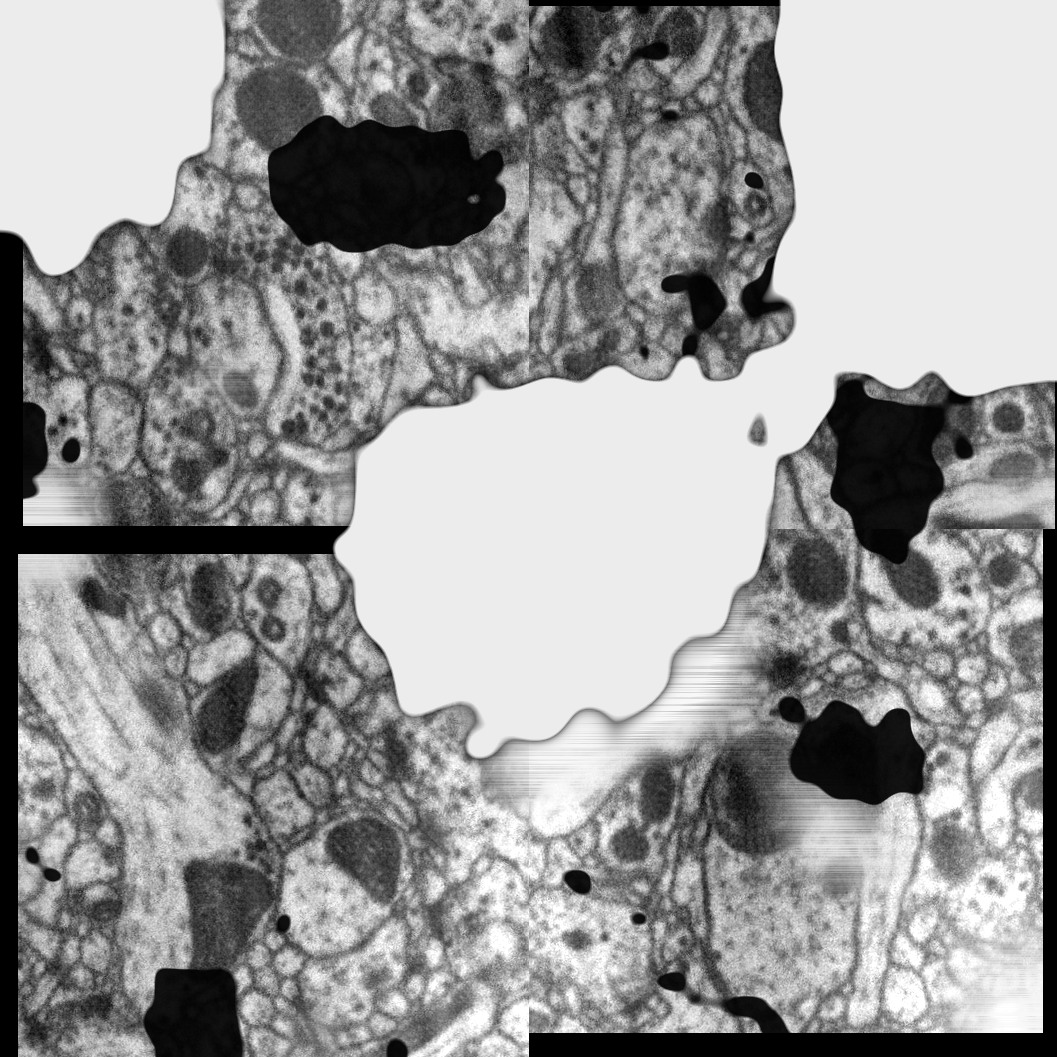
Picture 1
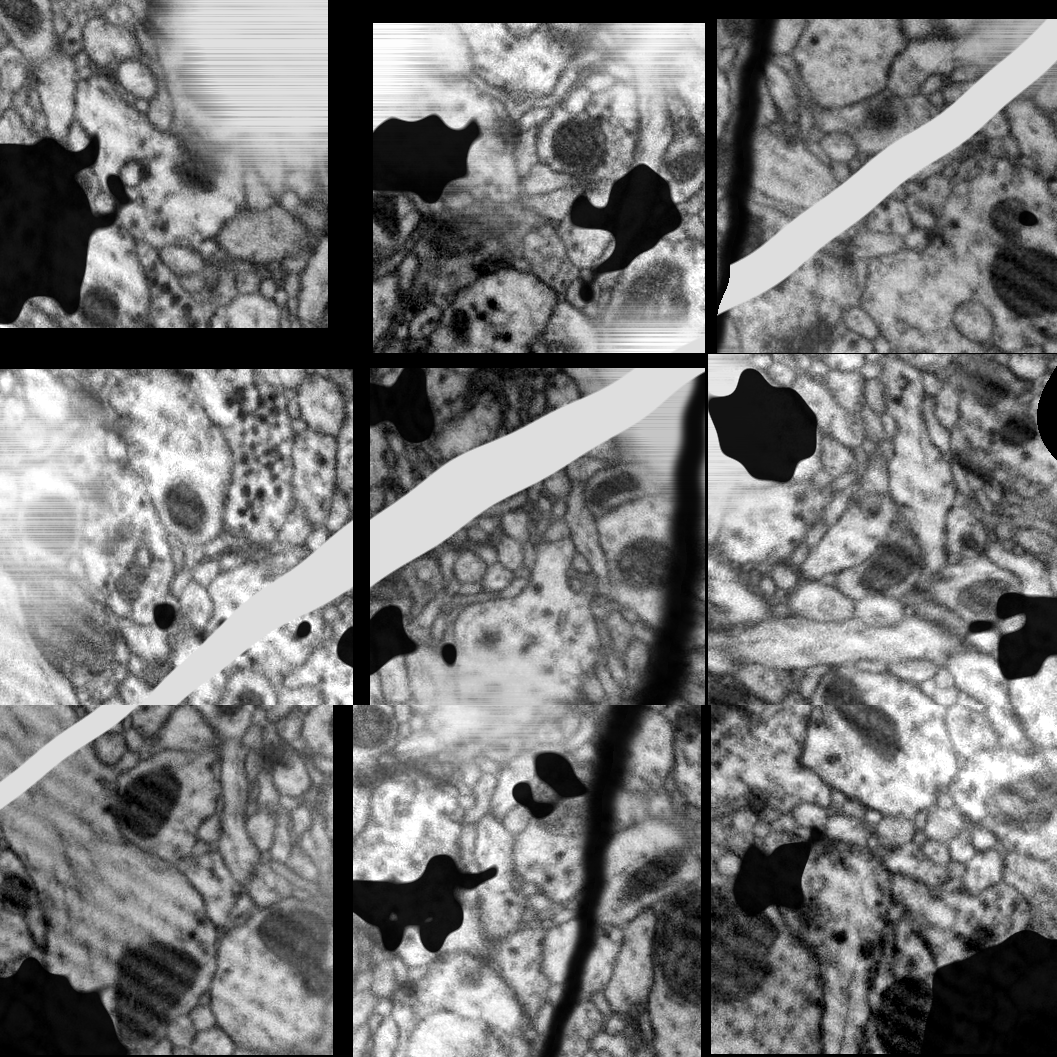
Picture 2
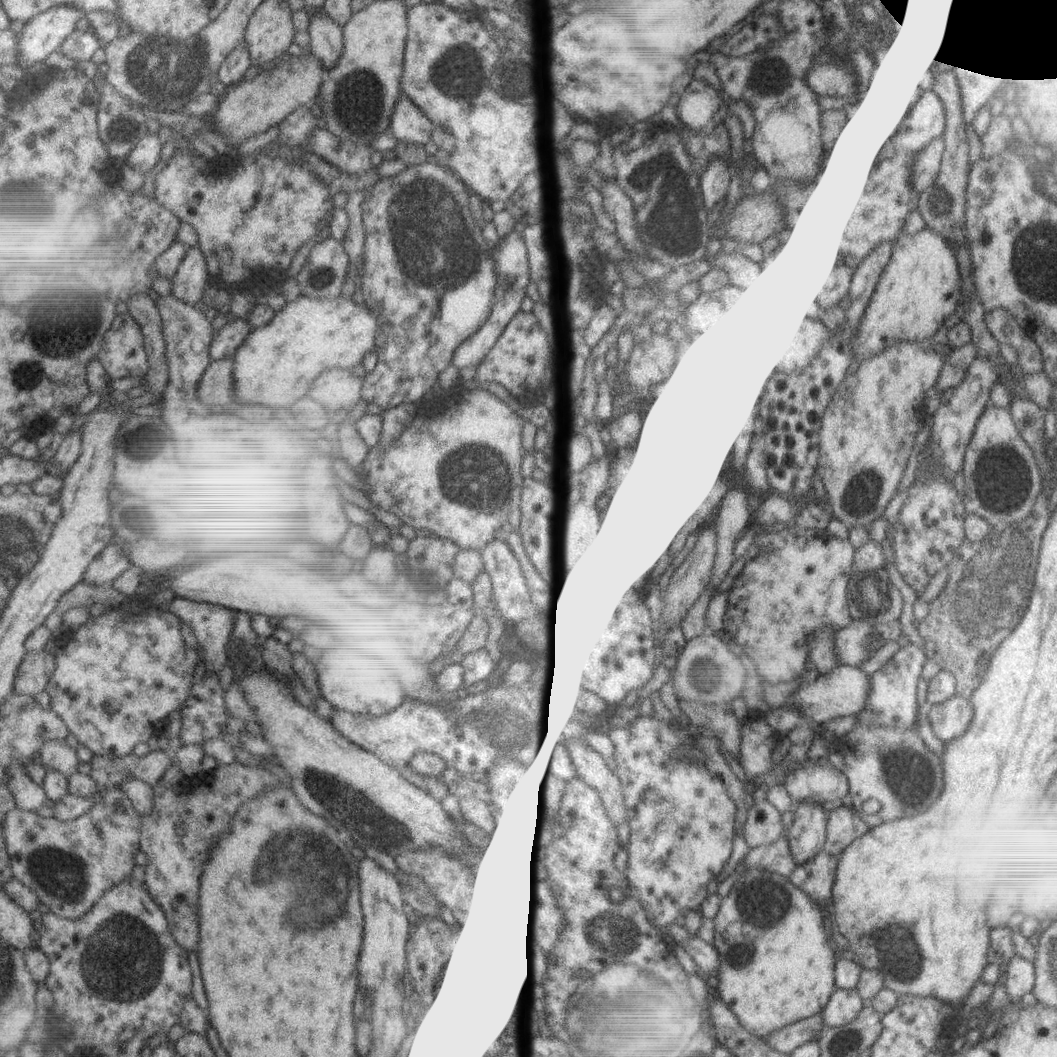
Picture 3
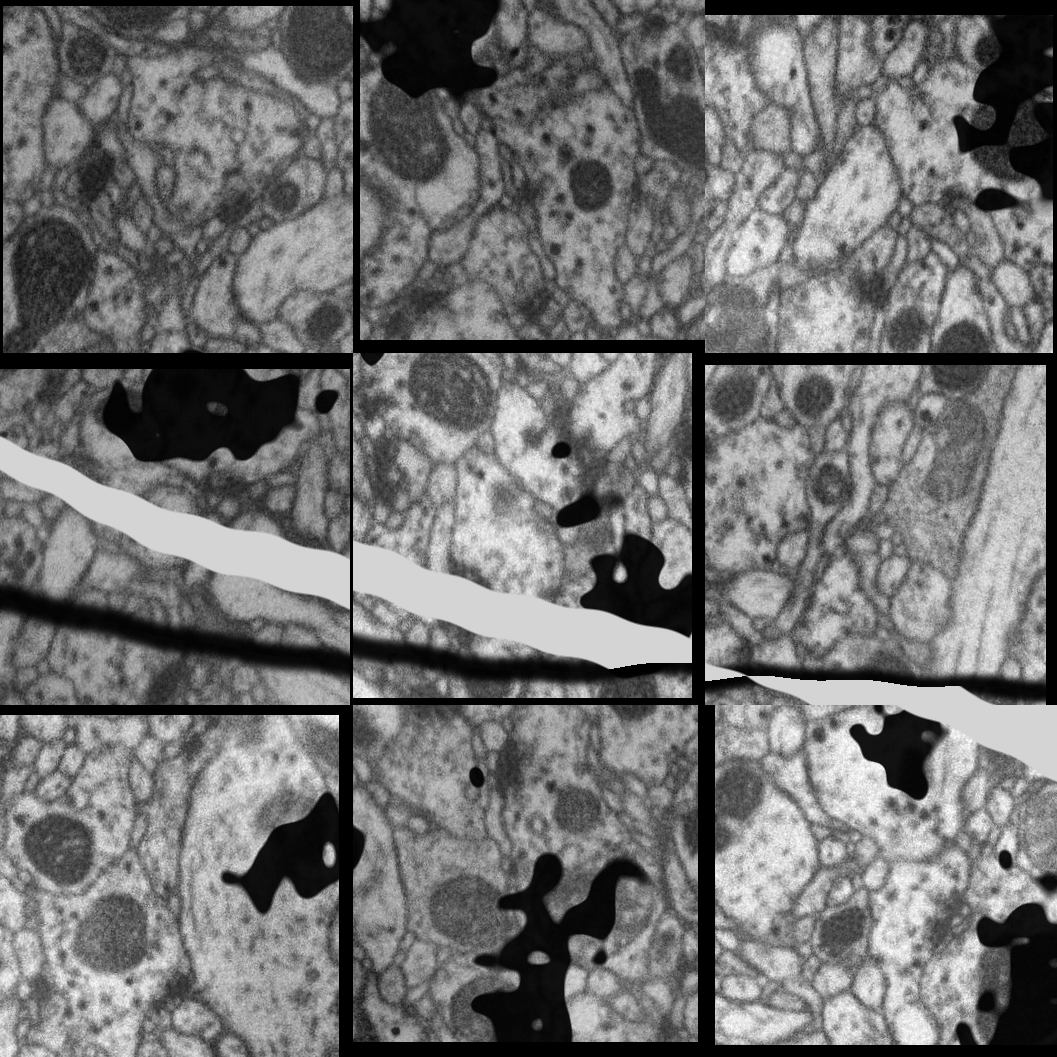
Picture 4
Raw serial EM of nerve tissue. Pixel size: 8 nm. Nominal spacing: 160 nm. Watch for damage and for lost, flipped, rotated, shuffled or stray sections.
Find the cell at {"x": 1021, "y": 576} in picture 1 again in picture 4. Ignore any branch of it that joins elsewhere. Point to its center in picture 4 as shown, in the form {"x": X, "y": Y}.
{"x": 37, "y": 637}

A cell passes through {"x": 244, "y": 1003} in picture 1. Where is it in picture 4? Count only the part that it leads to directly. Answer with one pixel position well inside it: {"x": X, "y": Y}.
{"x": 832, "y": 978}

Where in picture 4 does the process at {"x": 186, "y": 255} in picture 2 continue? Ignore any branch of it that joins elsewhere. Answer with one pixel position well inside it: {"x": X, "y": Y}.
{"x": 775, "y": 200}

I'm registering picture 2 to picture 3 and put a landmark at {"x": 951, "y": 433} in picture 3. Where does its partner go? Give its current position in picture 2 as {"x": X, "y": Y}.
{"x": 96, "y": 473}

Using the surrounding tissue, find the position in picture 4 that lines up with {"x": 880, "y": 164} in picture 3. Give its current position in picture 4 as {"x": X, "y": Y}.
{"x": 831, "y": 46}

